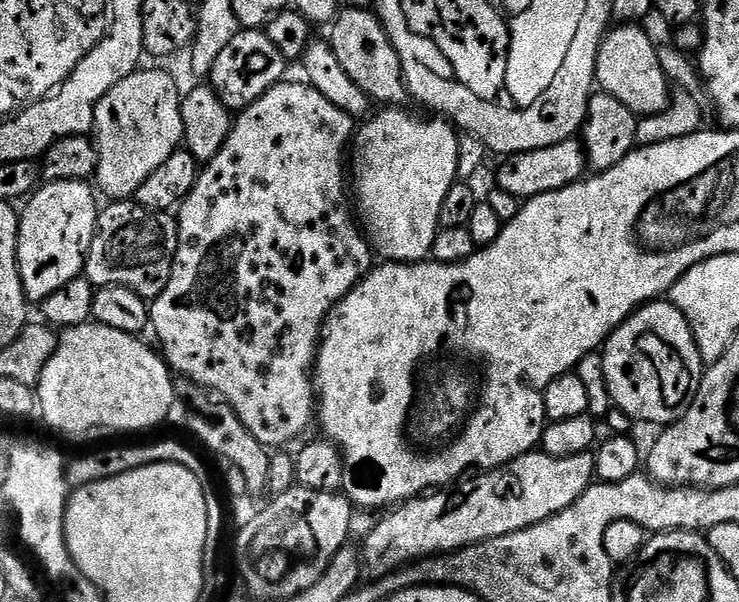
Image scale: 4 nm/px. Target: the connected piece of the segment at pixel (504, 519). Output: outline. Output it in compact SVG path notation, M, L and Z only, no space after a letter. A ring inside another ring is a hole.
M533 450L508 464L500 465L499 468L468 478L473 480L465 479L447 490L440 490L423 498L413 498L403 506L381 515L376 525L367 533L368 537L364 540L364 548L362 547L363 571L367 575L369 572L369 577L379 578L424 556L437 556L439 552L456 552L471 544L480 544L484 540L493 540L499 536L514 534L518 530L526 530L542 523L543 520L549 520L551 516L558 515L574 502L578 502L578 498L582 498L585 490L594 483L595 475L596 458L591 451L574 454L570 458L554 458L547 456L543 450Z

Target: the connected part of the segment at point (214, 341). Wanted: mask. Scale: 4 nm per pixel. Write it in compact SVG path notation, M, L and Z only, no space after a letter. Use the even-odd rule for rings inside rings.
M290 80L281 81L269 92L262 94L262 98L255 100L250 107L243 109L233 119L232 129L222 150L218 150L214 159L207 161L190 194L184 199L184 203L179 205L180 233L170 282L166 290L162 290L160 297L150 304L150 328L153 333L156 331L156 336L160 339L158 348L169 369L177 377L184 376L180 378L199 384L201 388L209 389L227 400L228 405L238 414L238 418L242 418L250 434L254 434L254 438L258 438L258 442L262 442L269 450L283 449L288 446L284 444L298 439L311 424L314 424L314 417L318 412L314 369L320 351L324 322L333 308L340 304L374 267L374 249L366 239L361 225L354 219L354 212L350 207L350 192L349 189L348 192L344 189L346 153L353 140L353 117L338 110L338 106L333 106L327 98L322 98L322 94L307 82L300 84Z

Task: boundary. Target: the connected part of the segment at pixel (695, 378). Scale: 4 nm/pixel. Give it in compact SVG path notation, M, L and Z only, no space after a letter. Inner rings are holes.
M649 302L637 308L604 341L602 355L612 404L636 420L659 426L675 424L690 410L706 371L686 318L671 302Z

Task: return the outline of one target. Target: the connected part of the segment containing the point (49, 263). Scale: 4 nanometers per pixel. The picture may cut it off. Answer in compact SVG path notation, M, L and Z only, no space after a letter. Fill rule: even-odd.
M53 180L41 183L27 197L24 212L22 208L19 213L20 239L16 242L16 263L20 265L20 280L29 301L43 302L54 294L54 290L62 290L62 286L83 273L92 239L96 237L98 207L95 195L91 183Z

